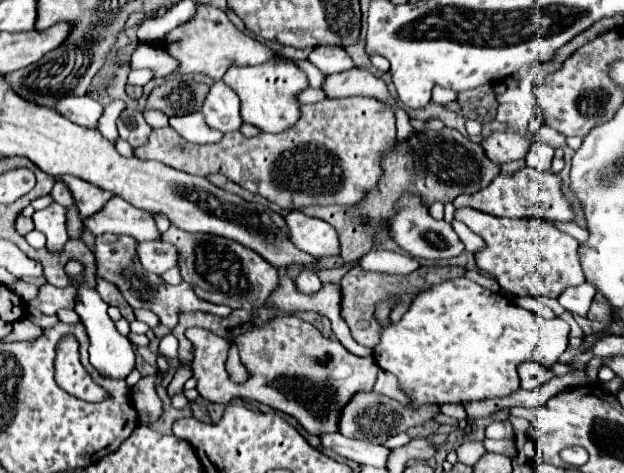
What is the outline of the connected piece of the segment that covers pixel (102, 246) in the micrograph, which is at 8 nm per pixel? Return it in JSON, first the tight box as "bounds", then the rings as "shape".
{"bounds":[93,233,231,329],"shape":[[[103,233],[95,237],[93,243],[93,255],[95,255],[95,263],[97,263],[97,275],[113,285],[117,285],[117,289],[123,293],[125,301],[133,307],[133,309],[149,309],[153,311],[159,321],[163,325],[167,325],[171,329],[171,321],[177,321],[179,313],[191,313],[191,311],[203,311],[203,313],[211,313],[217,317],[227,317],[231,313],[229,307],[225,305],[215,305],[209,301],[201,301],[193,289],[189,289],[189,285],[181,283],[181,285],[167,285],[159,275],[155,273],[145,273],[145,269],[141,269],[141,263],[137,261],[137,239],[129,237],[129,235],[113,235],[113,233]]]}

